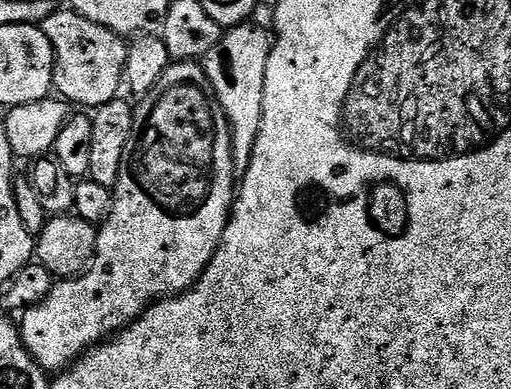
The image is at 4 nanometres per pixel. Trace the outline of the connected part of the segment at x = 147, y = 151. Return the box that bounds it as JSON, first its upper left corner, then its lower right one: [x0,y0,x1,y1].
[18,61,237,373]

